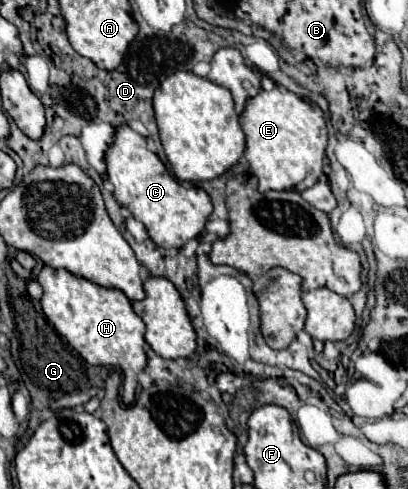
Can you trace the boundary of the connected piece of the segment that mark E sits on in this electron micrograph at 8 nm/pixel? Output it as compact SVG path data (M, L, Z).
M277 85L273 91L259 91L247 99L239 121L245 133L243 157L259 179L259 191L303 191L317 183L323 173L327 147L327 125L319 105Z

